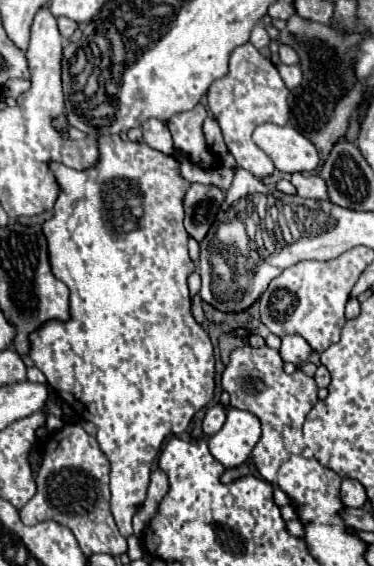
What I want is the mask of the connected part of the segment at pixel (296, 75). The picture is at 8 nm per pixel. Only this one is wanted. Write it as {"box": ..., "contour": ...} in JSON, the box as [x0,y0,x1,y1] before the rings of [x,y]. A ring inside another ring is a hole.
{"box":[279,64,303,90],"contour":[[[281,64],[281,66],[279,66],[279,74],[281,74],[281,78],[283,78],[283,82],[285,82],[285,86],[287,86],[289,90],[297,88],[297,86],[301,84],[301,80],[303,80],[301,64],[295,64],[295,66]]]}

